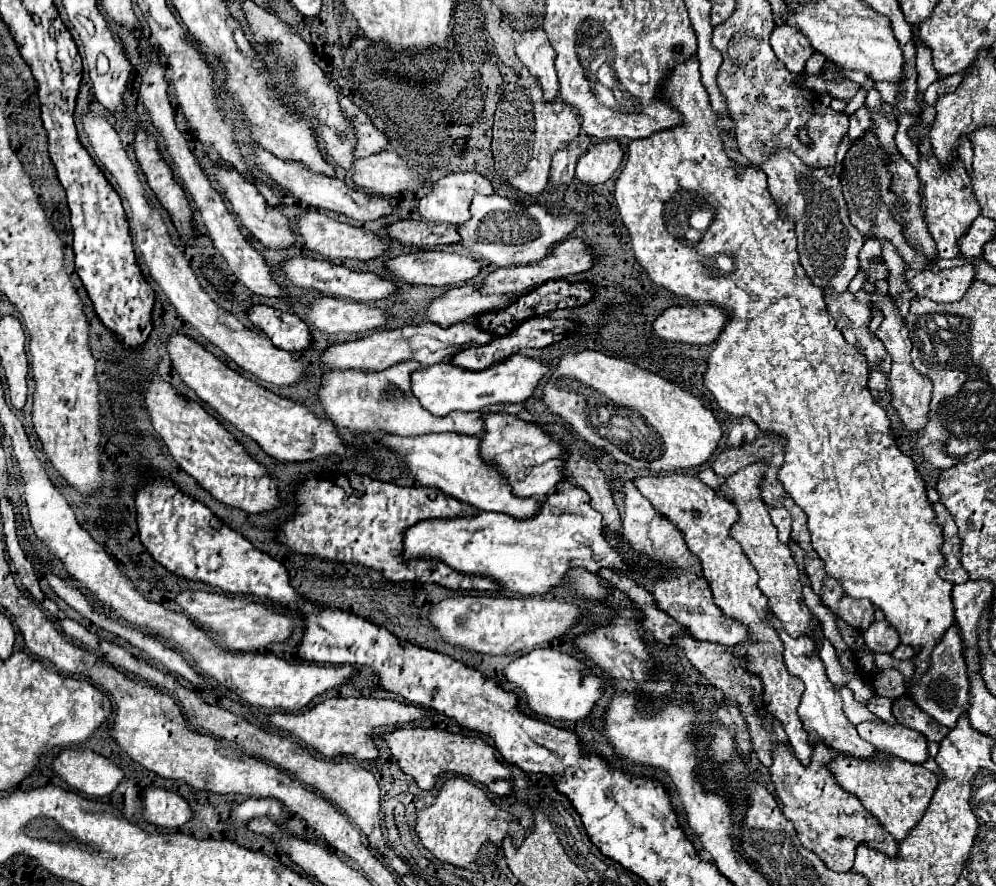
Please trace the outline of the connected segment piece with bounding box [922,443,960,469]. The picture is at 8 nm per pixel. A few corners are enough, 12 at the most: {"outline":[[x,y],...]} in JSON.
{"outline":[[938,443],[924,447],[924,455],[934,467],[950,469],[960,463]]}

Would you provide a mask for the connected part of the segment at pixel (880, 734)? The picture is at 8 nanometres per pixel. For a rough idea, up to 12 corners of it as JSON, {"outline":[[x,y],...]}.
{"outline":[[864,721],[858,735],[910,763],[928,759],[926,737],[901,724]]}

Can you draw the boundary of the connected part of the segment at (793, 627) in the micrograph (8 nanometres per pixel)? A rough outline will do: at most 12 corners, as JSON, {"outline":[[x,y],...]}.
{"outline":[[766,459],[716,489],[740,511],[730,535],[792,637],[812,635],[802,583],[760,497]]}

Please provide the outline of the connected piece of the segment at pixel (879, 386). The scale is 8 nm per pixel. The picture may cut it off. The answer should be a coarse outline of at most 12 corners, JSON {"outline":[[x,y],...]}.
{"outline":[[878,369],[870,371],[868,387],[872,391],[884,391],[886,375]]}

